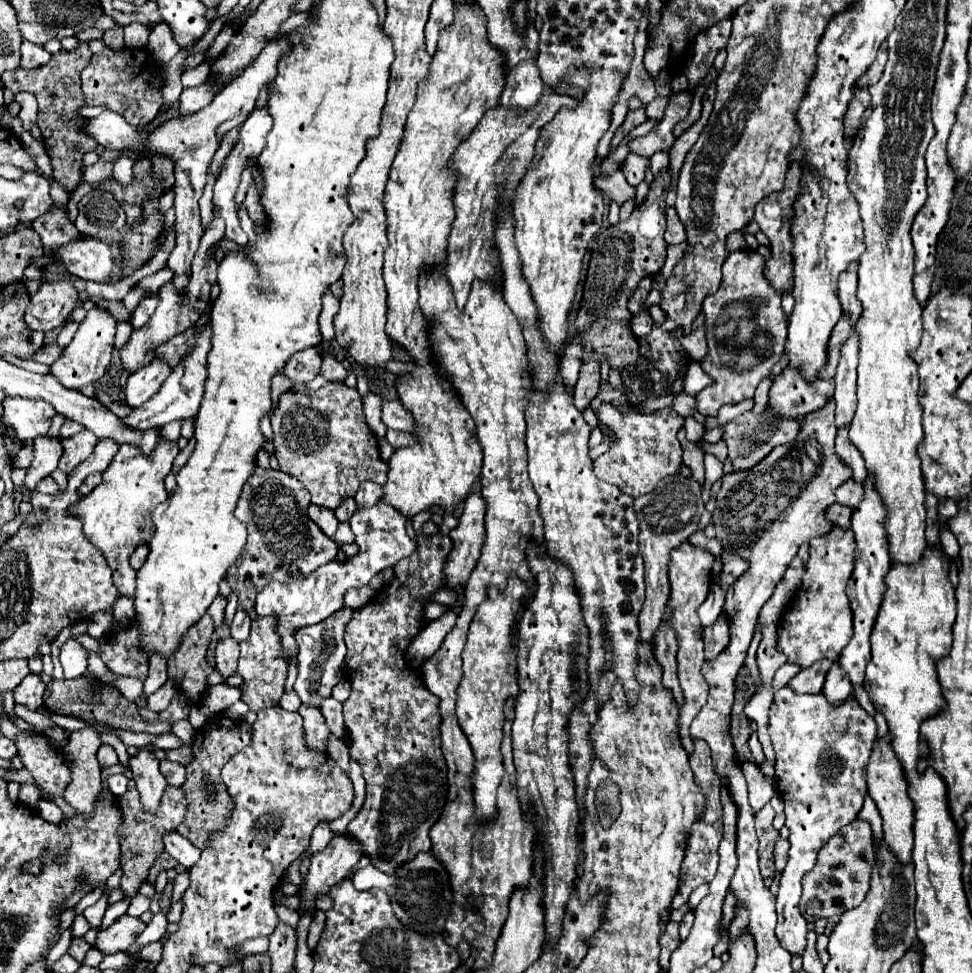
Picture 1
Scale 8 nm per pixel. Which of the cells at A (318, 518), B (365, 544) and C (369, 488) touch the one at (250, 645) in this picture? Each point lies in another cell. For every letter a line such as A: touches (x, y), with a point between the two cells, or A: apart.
A: apart
B: touches (277, 633)
C: apart

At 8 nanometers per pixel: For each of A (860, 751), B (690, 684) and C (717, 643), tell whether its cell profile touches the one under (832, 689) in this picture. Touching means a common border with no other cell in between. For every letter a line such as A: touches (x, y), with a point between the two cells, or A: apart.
A: touches (834, 704)
B: apart
C: apart

